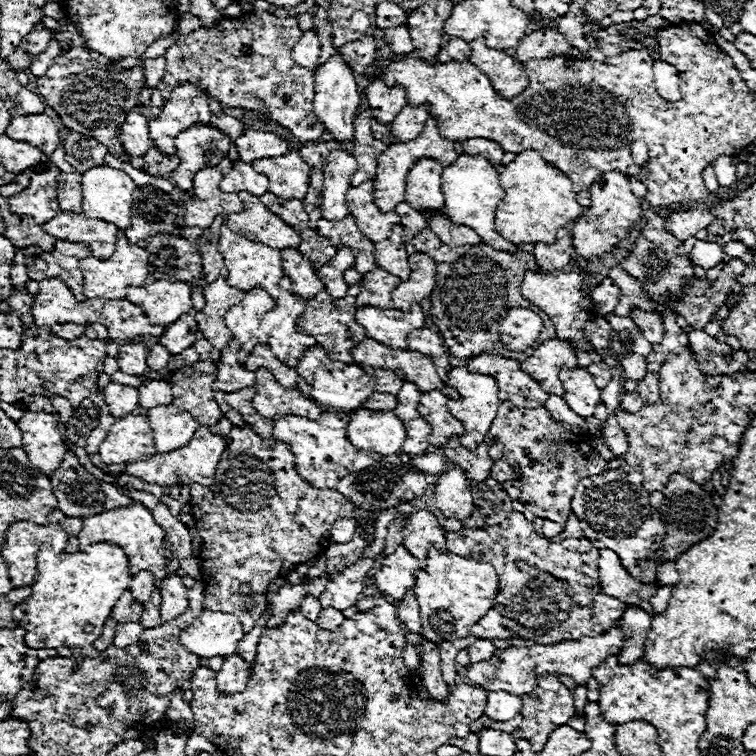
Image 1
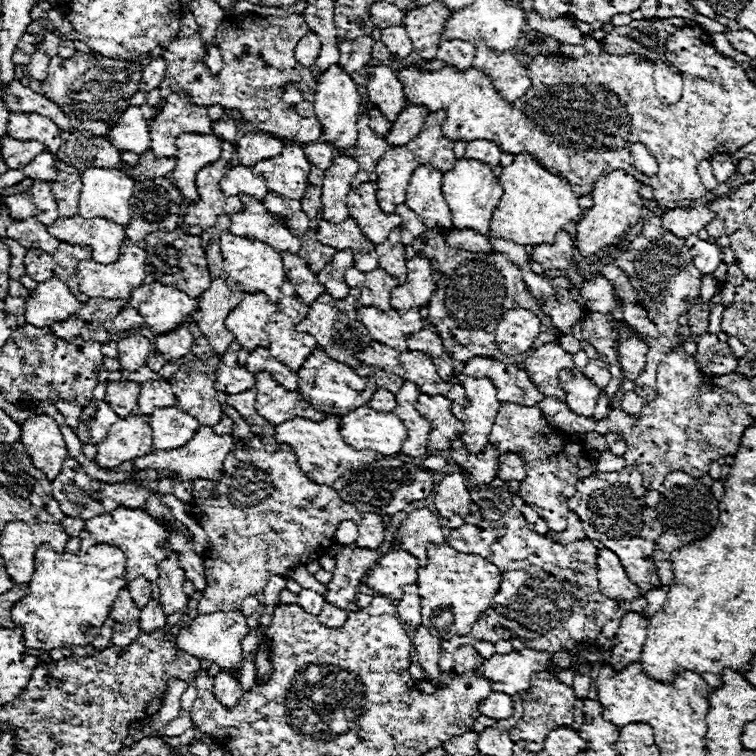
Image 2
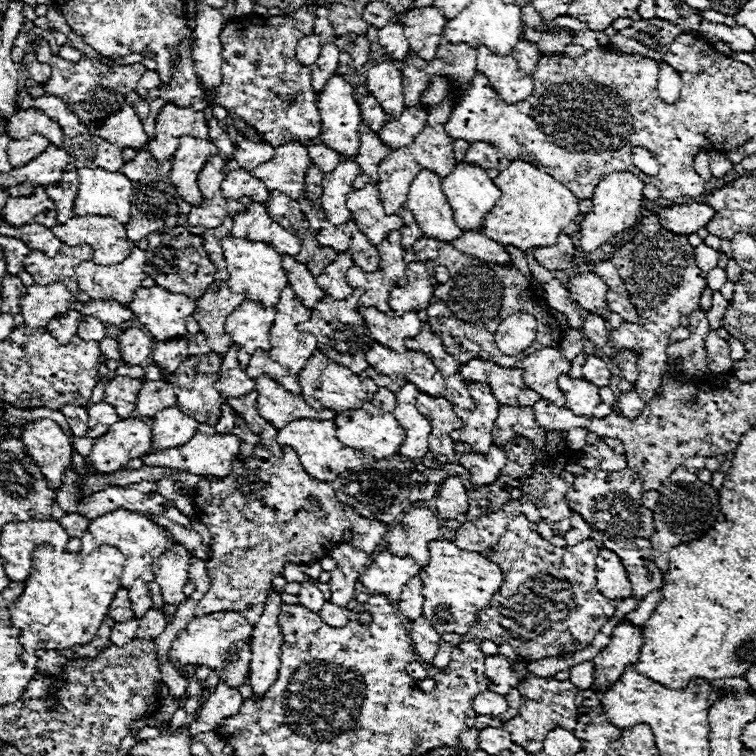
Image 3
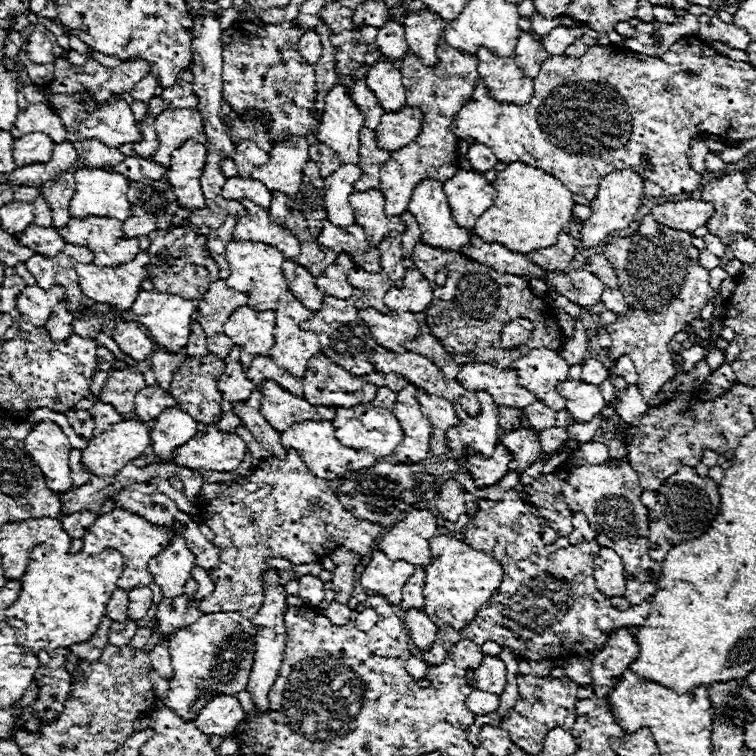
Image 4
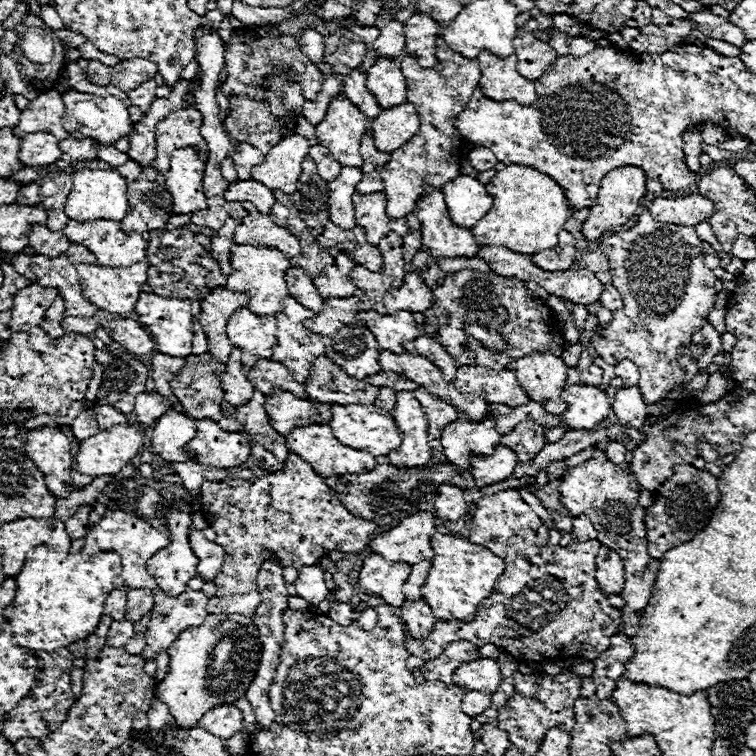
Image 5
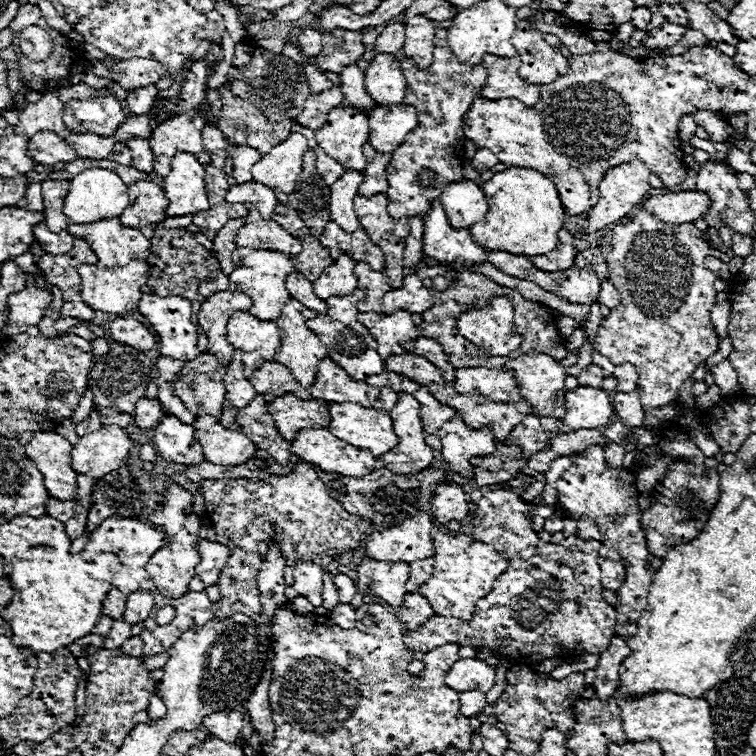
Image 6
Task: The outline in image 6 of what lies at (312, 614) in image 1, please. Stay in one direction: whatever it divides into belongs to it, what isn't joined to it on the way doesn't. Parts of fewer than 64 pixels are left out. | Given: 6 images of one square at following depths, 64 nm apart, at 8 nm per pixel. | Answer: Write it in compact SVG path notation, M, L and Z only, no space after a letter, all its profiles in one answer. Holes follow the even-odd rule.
M298 560L294 566L294 588L298 590L300 596L304 596L312 606L322 604L322 566L314 562L304 562Z

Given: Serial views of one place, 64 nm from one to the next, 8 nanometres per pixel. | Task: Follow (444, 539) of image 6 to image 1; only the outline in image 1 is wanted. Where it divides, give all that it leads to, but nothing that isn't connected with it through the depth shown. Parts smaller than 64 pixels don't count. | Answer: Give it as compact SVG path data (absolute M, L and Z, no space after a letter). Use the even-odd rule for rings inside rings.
M430 548L426 568L416 572L414 592L420 604L422 636L436 644L454 642L456 638L466 638L468 630L480 620L480 616L494 606L494 598L498 594L498 574L492 564L466 560L452 552L442 554L436 548Z

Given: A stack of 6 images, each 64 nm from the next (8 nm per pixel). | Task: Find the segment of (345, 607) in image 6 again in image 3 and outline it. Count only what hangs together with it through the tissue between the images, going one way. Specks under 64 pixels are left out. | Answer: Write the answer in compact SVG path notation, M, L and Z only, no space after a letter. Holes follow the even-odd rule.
M326 602L324 608L320 610L320 618L324 618L326 624L332 624L332 628L342 628L344 624L348 624L348 620L350 620L348 614L350 614L350 610L340 608L332 602Z

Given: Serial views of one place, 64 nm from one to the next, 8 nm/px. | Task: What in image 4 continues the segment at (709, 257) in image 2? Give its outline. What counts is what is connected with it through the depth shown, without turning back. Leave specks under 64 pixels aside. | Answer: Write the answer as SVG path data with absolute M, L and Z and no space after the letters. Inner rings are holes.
M700 250L700 254L698 254L698 262L700 262L700 266L706 268L706 270L712 270L712 268L720 266L720 258L714 256L714 254L708 252L708 250Z

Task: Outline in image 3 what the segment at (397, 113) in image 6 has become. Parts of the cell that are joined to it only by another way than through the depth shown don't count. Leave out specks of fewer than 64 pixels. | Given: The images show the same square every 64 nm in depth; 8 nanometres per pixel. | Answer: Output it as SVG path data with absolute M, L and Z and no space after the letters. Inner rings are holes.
M408 106L404 108L404 112L398 118L392 118L382 130L380 130L380 140L394 148L402 148L406 144L410 144L418 132L422 132L426 124L426 110L416 108L416 106Z

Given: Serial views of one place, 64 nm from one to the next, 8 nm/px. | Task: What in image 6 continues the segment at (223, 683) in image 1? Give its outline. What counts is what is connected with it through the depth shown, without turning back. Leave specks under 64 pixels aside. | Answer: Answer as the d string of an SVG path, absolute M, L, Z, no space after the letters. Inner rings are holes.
M220 710L220 712L212 712L202 720L202 726L208 728L208 732L212 732L216 738L234 742L244 726L244 718L240 712L236 710Z

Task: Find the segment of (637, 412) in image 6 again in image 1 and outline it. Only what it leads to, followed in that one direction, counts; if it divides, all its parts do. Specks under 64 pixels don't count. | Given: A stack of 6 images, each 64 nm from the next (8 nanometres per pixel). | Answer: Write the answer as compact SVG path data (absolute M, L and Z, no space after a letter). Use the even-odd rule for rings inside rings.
M626 392L620 396L620 408L630 414L640 412L642 406L644 406L644 400L640 400L640 396L636 396L636 392Z

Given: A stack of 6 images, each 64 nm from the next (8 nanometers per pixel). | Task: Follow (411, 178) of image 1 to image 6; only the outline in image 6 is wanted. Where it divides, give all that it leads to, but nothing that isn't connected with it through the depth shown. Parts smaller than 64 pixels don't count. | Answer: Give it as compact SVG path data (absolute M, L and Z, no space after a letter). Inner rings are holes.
M438 198L432 202L428 214L420 216L420 220L424 220L424 254L428 258L464 264L466 268L486 262L486 252L472 240L470 230L456 230L448 224L446 210Z

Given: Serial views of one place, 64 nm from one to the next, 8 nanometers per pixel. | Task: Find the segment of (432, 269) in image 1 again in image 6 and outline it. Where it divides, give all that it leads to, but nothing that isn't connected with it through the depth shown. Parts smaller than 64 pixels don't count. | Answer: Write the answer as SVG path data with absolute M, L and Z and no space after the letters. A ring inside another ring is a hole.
M414 274L404 278L402 288L398 290L390 290L384 294L382 298L382 310L384 312L398 312L398 310L406 310L412 314L422 314L432 306L432 296L430 290L424 288L422 280Z

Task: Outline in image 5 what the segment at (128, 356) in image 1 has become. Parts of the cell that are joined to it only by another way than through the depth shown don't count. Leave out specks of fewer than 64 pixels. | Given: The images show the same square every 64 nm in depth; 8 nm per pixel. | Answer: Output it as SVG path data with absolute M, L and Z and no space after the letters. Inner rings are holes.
M132 318L112 320L110 338L134 356L146 356L156 348L156 342L150 338L150 334Z

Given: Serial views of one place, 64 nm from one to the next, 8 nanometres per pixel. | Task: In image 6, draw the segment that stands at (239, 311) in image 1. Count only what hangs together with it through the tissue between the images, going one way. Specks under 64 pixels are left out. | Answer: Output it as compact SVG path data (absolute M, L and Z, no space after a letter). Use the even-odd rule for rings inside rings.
M234 312L228 320L226 336L234 348L254 352L262 360L274 360L274 354L280 348L276 320L258 320L250 312Z

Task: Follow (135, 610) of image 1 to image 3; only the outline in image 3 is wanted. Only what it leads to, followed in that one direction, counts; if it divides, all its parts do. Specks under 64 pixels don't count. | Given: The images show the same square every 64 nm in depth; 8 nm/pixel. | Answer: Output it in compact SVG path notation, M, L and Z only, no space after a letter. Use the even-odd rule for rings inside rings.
M120 588L120 592L116 592L114 600L112 600L112 608L108 608L108 616L116 622L116 620L132 620L134 612L132 612L132 602L128 598L128 590Z

